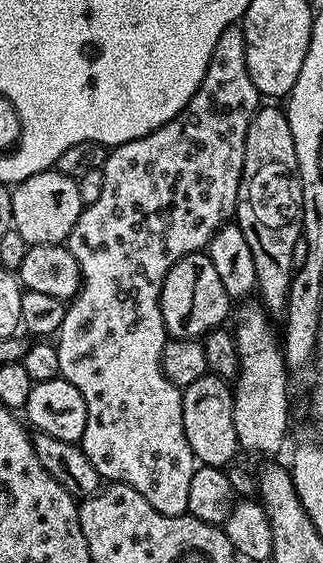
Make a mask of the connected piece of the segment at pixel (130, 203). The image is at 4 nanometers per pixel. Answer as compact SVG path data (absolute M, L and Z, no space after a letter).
M235 25L224 29L224 33L220 33L220 38L216 40L216 49L212 49L212 57L208 61L208 69L204 73L204 81L200 85L200 89L196 89L196 93L190 98L188 105L184 105L184 109L178 116L165 123L160 129L156 129L136 141L121 143L120 146L113 148L107 154L106 163L101 170L104 177L104 189L100 189L100 197L97 201L83 206L68 240L72 257L76 257L76 261L80 265L82 288L73 299L69 300L64 313L64 321L56 336L56 346L60 353L61 378L67 379L69 383L76 385L76 389L80 389L80 397L84 397L84 405L88 409L88 421L80 440L80 446L88 457L88 461L92 461L92 465L96 465L98 474L103 480L123 483L136 489L136 493L140 493L140 497L144 497L144 501L148 501L148 505L152 505L152 509L165 515L187 514L188 488L192 482L196 460L188 445L188 437L184 433L182 391L169 379L162 368L162 350L166 348L168 336L164 317L160 313L160 293L164 285L164 277L168 277L168 269L172 269L172 265L176 261L180 261L180 257L209 248L212 236L223 225L235 218L238 210L238 190L244 169L244 141L248 133L248 125L259 106L258 90L256 85L252 85L252 77L246 68L246 42L242 28Z

